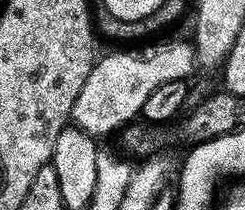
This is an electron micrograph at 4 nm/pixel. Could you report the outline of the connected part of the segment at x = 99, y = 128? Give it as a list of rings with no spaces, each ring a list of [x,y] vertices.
[[[171,40],[168,44],[155,45],[147,42],[142,46],[131,46],[128,52],[111,52],[108,56],[100,55],[95,61],[81,94],[71,111],[74,127],[80,128],[90,136],[102,138],[118,130],[122,124],[138,117],[145,106],[145,98],[162,86],[164,82],[187,80],[191,71],[196,71],[194,43],[183,40]]]

